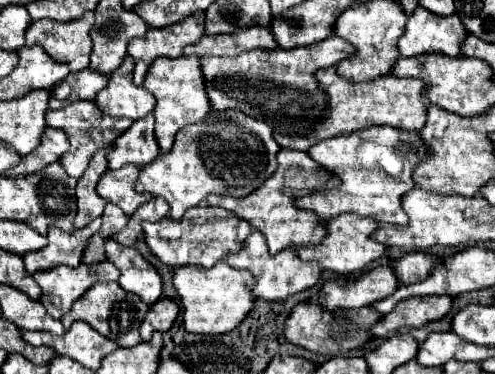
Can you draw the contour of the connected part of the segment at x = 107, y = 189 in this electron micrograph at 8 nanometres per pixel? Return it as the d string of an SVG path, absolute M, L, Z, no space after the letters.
M124 165L122 169L106 171L98 183L98 195L102 195L108 203L118 205L126 215L132 215L142 203L152 199L152 195L140 195L134 191L138 173L140 169L136 165Z

